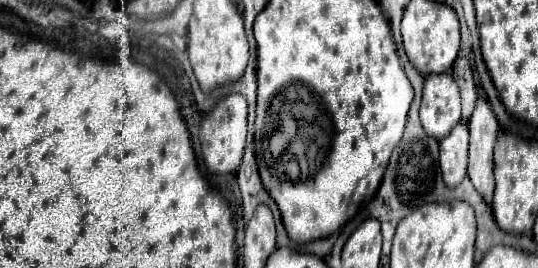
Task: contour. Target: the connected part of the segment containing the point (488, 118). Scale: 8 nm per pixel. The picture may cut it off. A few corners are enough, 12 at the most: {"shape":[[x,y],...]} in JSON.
{"shape":[[481,94],[467,120],[469,178],[491,204],[497,118]]}

